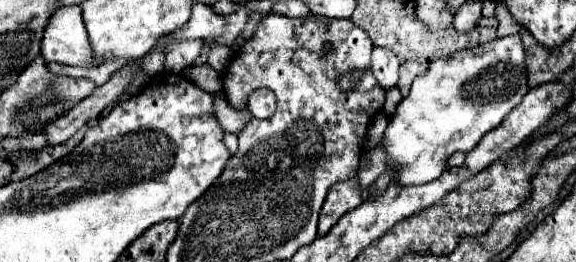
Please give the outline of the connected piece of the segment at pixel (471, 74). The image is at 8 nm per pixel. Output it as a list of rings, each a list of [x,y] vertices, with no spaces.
[[[506,35],[492,39],[490,43],[454,51],[448,59],[438,59],[430,65],[430,69],[416,77],[410,89],[410,95],[400,101],[394,111],[394,117],[388,121],[384,135],[384,151],[390,161],[396,163],[400,171],[402,185],[422,185],[426,181],[438,179],[446,169],[446,161],[456,151],[472,151],[480,139],[496,129],[506,115],[522,101],[528,91],[528,71],[526,71],[526,55],[520,35]]]

